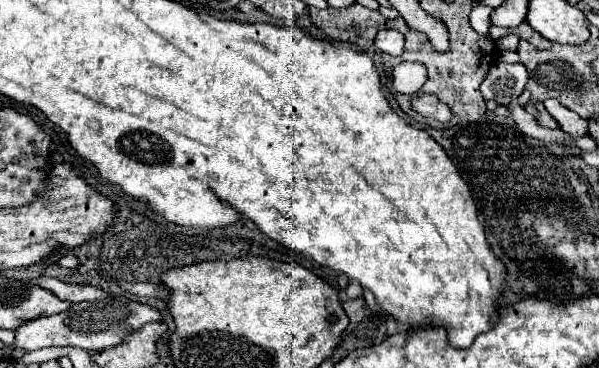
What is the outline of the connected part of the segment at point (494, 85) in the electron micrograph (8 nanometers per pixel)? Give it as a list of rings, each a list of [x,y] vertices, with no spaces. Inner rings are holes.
[[[495,63],[487,79],[481,85],[483,97],[489,101],[497,101],[499,105],[509,105],[517,103],[517,97],[523,93],[527,83],[527,69],[521,63],[509,65],[509,63]]]

